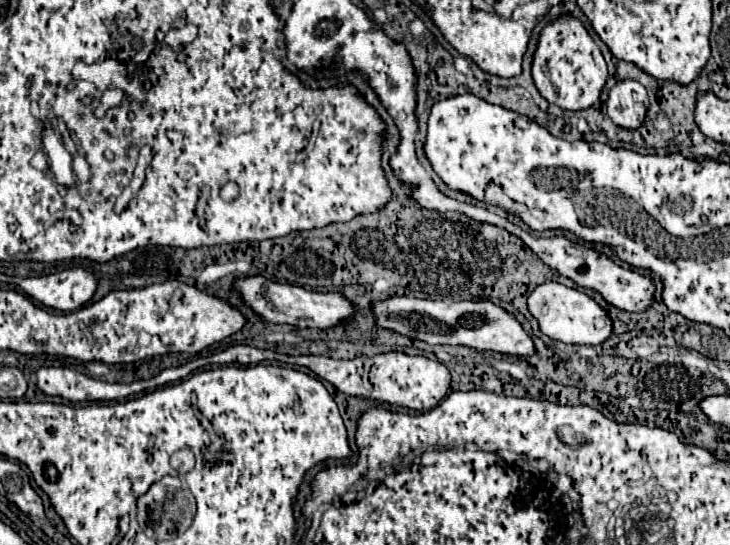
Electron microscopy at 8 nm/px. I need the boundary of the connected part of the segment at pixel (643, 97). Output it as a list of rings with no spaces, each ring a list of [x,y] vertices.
[[[635,80],[617,82],[607,98],[607,114],[613,124],[637,130],[645,122],[645,114],[649,108],[649,96],[645,86]]]

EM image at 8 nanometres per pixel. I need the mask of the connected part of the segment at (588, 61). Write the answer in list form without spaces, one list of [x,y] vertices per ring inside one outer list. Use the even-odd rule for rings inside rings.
[[[561,16],[543,28],[533,58],[533,80],[547,102],[573,112],[591,108],[599,102],[607,76],[607,64],[599,46],[595,46],[593,38],[577,18]]]

